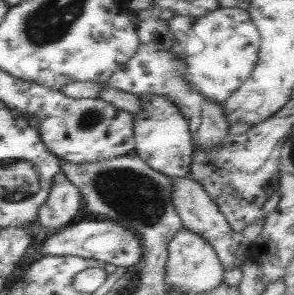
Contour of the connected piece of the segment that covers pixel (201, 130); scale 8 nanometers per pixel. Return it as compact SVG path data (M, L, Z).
M152 16L144 19L136 26L138 37L139 37L139 48L137 52L121 67L118 68L109 77L109 81L103 83L93 83L93 82L73 82L73 84L65 84L61 86L61 92L67 96L73 98L98 98L99 91L103 88L117 88L123 92L133 93L139 96L140 94L156 94L166 96L169 102L173 103L180 111L181 114L187 119L189 125L189 132L191 133L192 141L195 144L200 144L200 148L208 150L208 148L217 148L219 144L223 142L222 138L228 135L228 130L230 124L225 118L224 112L222 111L222 105L205 98L200 92L195 92L189 83L187 83L187 78L182 74L182 68L184 67L184 56L182 53L182 45L178 44L178 40L175 40L169 32L168 21L163 21L159 17Z

